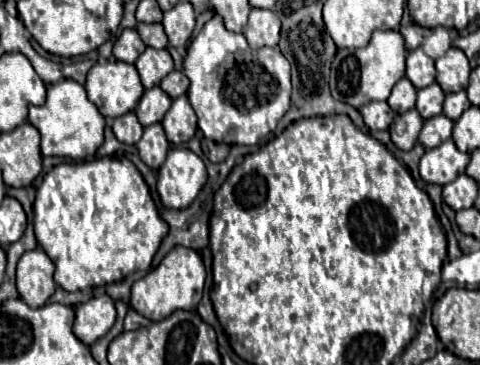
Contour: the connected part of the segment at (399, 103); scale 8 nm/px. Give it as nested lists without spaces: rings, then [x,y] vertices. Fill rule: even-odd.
[[[401,78],[401,80],[393,86],[391,96],[387,98],[389,106],[391,106],[397,114],[411,110],[411,108],[415,106],[415,100],[417,100],[417,90],[415,90],[415,86],[413,86],[407,78]]]

